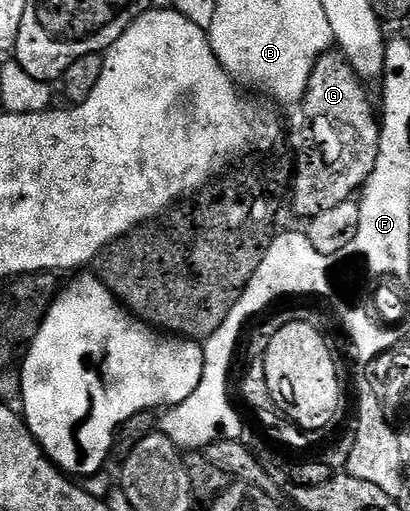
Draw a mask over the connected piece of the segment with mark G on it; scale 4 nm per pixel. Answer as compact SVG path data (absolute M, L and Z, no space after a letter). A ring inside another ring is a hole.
M329 50L312 71L302 101L308 115L308 157L296 176L296 212L303 218L317 216L361 191L378 159L381 117L360 78L339 51Z

